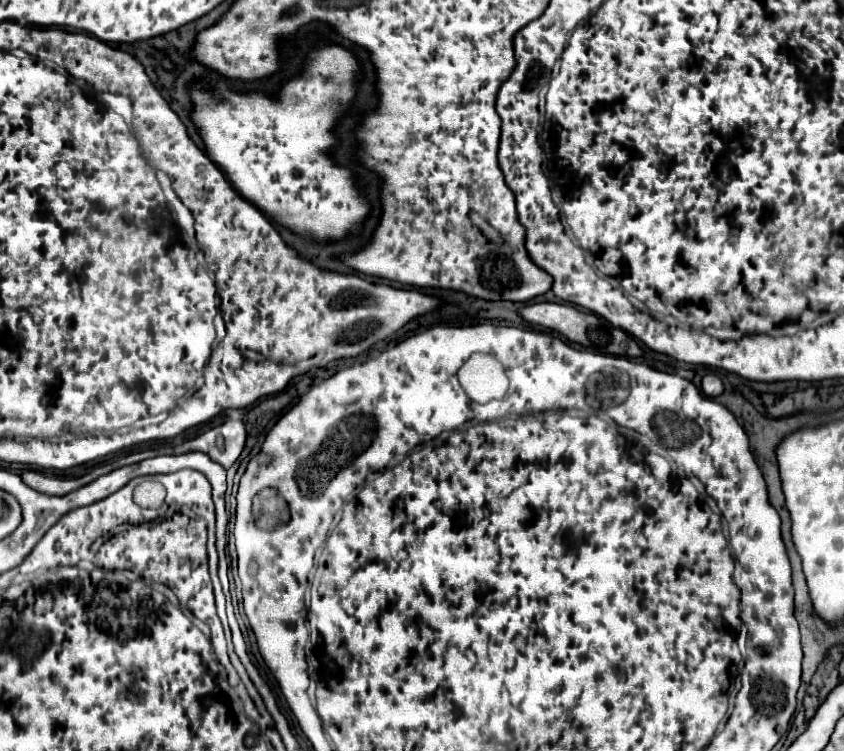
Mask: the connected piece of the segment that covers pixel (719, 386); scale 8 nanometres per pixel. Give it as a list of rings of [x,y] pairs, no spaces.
[[[709,373],[709,375],[705,375],[703,381],[701,381],[701,391],[703,391],[707,397],[717,397],[717,395],[723,393],[723,383],[721,383],[721,379],[719,379],[717,375]]]

